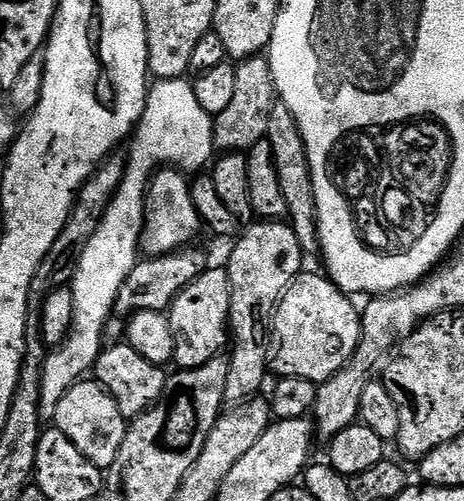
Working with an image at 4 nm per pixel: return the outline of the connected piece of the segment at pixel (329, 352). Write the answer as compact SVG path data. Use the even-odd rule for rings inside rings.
M301 273L289 285L273 316L273 358L269 367L279 377L305 377L316 385L333 377L353 357L359 344L360 312L350 298L340 291L326 274Z

